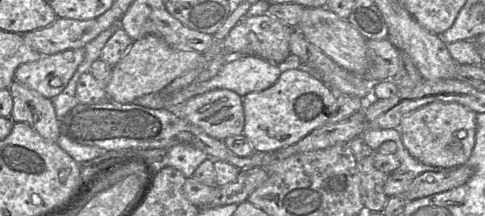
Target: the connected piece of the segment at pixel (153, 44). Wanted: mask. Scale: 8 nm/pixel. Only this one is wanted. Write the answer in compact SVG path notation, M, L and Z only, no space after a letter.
M146 35L134 41L112 68L111 78L106 85L108 100L123 104L135 103L142 96L159 93L174 79L201 64L201 53L177 50L155 35Z

